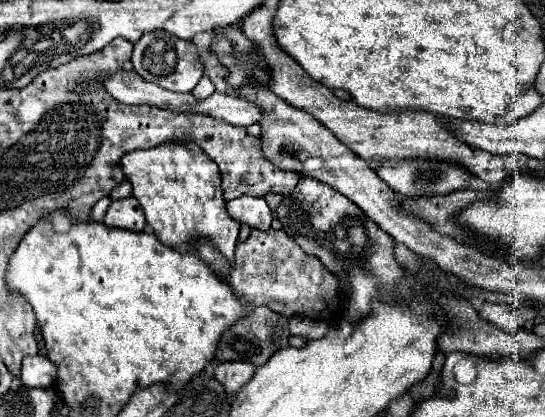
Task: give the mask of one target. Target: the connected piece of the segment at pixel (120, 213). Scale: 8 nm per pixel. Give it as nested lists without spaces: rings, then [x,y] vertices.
[[[134,196],[114,200],[104,216],[104,222],[106,222],[106,226],[126,228],[126,230],[144,230],[144,226],[146,226],[144,212]]]

